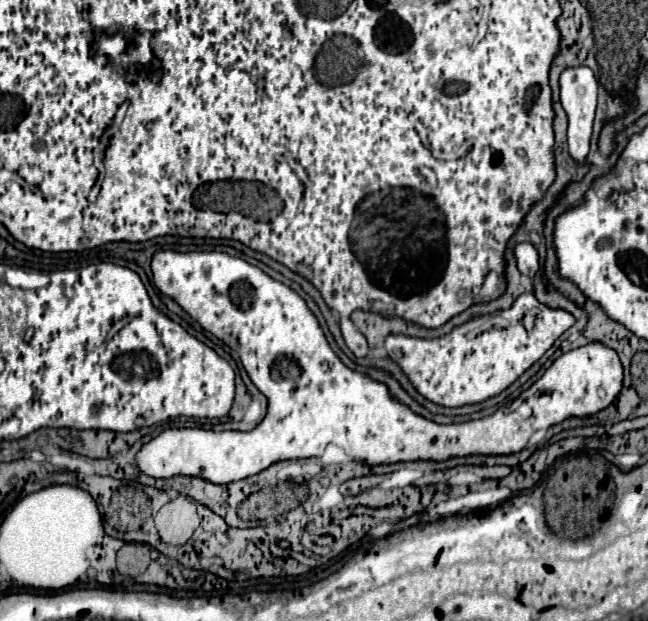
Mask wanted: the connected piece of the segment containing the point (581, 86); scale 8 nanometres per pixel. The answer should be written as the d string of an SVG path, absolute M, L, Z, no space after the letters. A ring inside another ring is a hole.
M587 66L561 74L561 104L569 116L569 154L583 164L589 154L591 128L597 108L597 80Z

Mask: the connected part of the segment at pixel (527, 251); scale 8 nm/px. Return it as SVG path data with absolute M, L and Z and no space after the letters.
M519 244L515 248L515 254L517 254L517 266L521 270L521 274L529 274L529 278L533 280L535 274L539 272L539 254L535 250L533 244Z

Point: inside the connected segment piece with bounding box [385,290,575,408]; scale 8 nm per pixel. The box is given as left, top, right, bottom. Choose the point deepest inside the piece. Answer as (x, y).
(478, 360)

